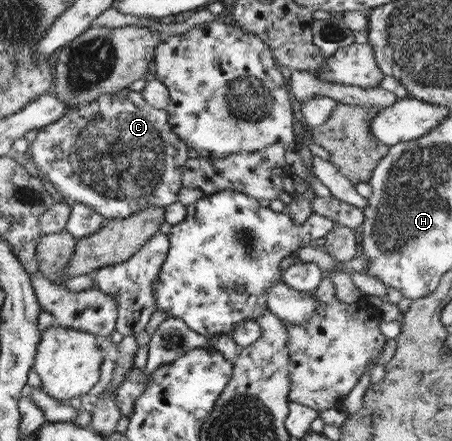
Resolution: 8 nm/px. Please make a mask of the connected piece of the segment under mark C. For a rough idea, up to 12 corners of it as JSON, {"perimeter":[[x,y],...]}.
{"perimeter":[[136,91],[39,129],[33,165],[120,220],[177,202],[187,146]]}

